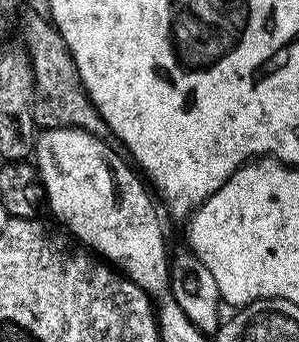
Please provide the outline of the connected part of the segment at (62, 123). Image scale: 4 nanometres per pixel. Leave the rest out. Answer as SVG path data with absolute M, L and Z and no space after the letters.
M30 17L26 23L26 48L30 50L30 60L36 68L34 85L34 121L39 128L47 127L79 127L93 135L105 136L106 123L100 117L96 105L88 97L84 89L84 81L80 81L80 73L76 69L76 61L60 33L54 28L49 18Z

